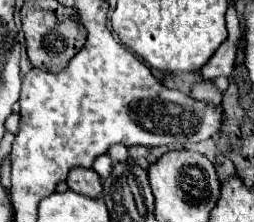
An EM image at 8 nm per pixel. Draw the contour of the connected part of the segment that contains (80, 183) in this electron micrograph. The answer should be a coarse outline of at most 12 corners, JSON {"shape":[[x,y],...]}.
{"shape":[[75,167],[67,185],[87,197],[101,195],[101,177],[93,169]]}

